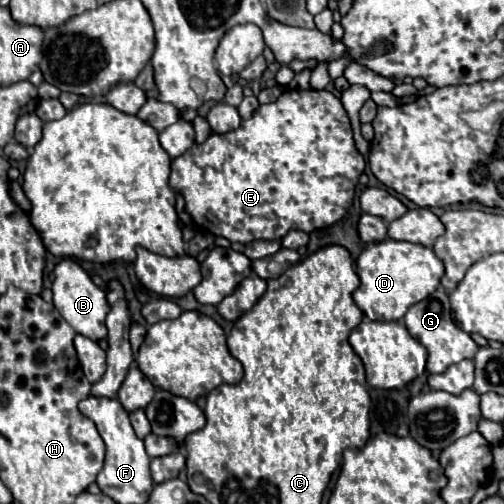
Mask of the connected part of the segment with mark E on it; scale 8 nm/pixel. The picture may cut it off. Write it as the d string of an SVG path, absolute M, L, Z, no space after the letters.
M285 89L277 101L267 103L267 105L259 105L249 119L243 119L241 121L241 127L239 129L229 131L229 133L223 133L223 135L211 133L205 139L205 143L201 143L201 145L193 143L193 147L187 149L187 153L183 153L183 157L173 159L171 161L169 187L175 193L181 193L183 195L183 199L185 199L185 211L191 215L191 221L195 223L195 227L199 231L211 233L215 237L225 237L231 243L243 243L245 245L245 243L251 243L251 241L257 241L257 239L263 239L263 241L281 241L291 229L299 229L299 231L311 233L311 231L317 231L317 229L325 229L325 227L335 225L351 209L351 199L353 199L353 193L355 193L355 185L357 185L363 169L365 169L365 159L357 151L357 147L355 147L351 121L349 121L349 115L347 115L341 99L337 99L327 89L323 89L323 91L315 91L315 89L307 89L307 91L301 91L301 89Z

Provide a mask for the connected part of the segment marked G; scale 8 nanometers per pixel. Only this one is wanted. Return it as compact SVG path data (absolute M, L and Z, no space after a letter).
M443 287L435 289L427 299L409 307L403 321L409 333L427 349L427 371L429 373L443 373L449 365L459 363L461 359L471 359L479 349L477 343L471 339L471 335L461 331L455 325L451 317L451 309L449 309L449 297Z

